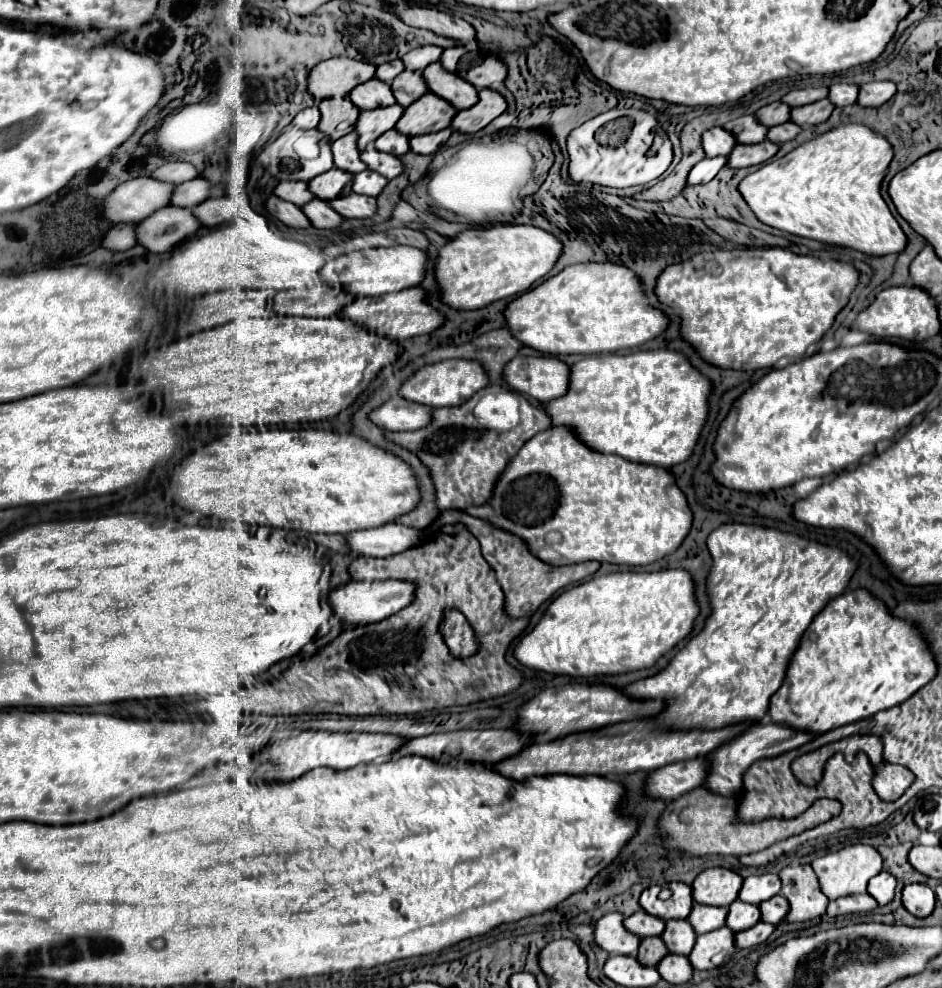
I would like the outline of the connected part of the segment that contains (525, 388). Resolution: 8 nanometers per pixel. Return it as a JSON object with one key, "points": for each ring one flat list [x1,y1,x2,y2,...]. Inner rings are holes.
{"points":[[515,357,503,367,503,381,513,391,547,403,567,391,567,373,569,365,557,357]]}

